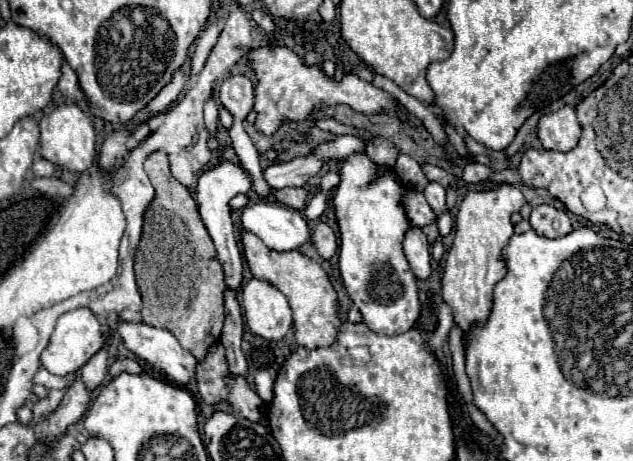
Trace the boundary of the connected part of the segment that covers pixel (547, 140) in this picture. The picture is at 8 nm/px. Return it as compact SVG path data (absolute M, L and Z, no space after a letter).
M563 106L551 114L541 116L537 124L537 136L547 150L573 150L581 136L575 110L571 106Z

